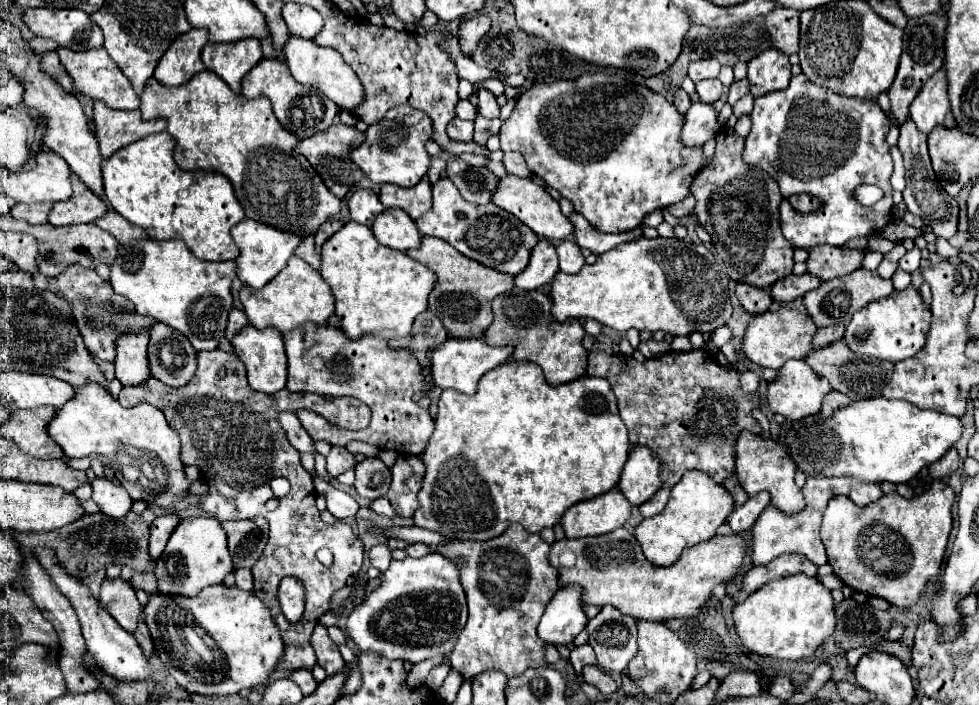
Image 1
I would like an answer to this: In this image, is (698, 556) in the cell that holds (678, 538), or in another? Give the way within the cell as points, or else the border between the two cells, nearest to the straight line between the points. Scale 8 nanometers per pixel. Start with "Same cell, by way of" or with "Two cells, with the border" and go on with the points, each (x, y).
Two cells, with the border (639, 542), (646, 558), (652, 564), (671, 566), (681, 558), (686, 548), (694, 547), (696, 544), (705, 542), (716, 535)

